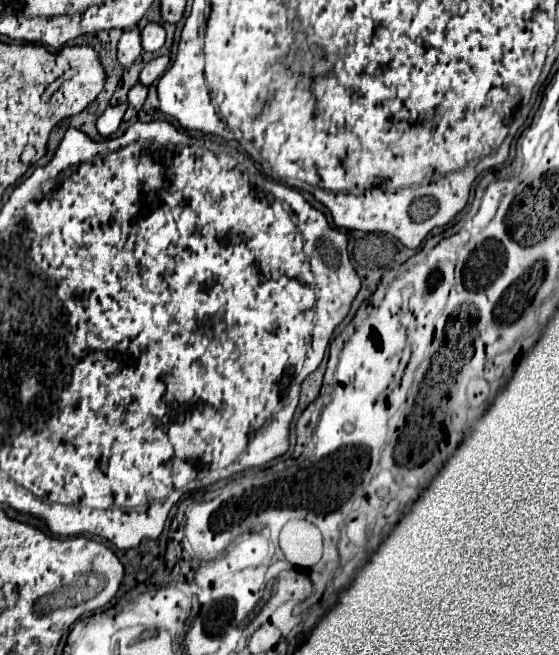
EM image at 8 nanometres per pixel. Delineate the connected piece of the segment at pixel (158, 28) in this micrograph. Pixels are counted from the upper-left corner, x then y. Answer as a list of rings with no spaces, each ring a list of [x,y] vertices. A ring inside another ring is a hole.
[[[148,22],[148,24],[140,30],[140,38],[142,38],[142,50],[144,50],[144,52],[156,52],[158,48],[162,48],[162,44],[164,44],[164,40],[166,40],[166,32],[164,32],[162,24]]]

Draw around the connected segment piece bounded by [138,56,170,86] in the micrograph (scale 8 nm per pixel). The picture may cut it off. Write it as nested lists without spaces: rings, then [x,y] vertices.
[[[158,56],[158,58],[154,58],[154,60],[150,60],[146,66],[144,66],[144,70],[140,72],[140,76],[138,76],[138,82],[142,84],[142,86],[150,86],[166,68],[168,68],[168,56]]]

